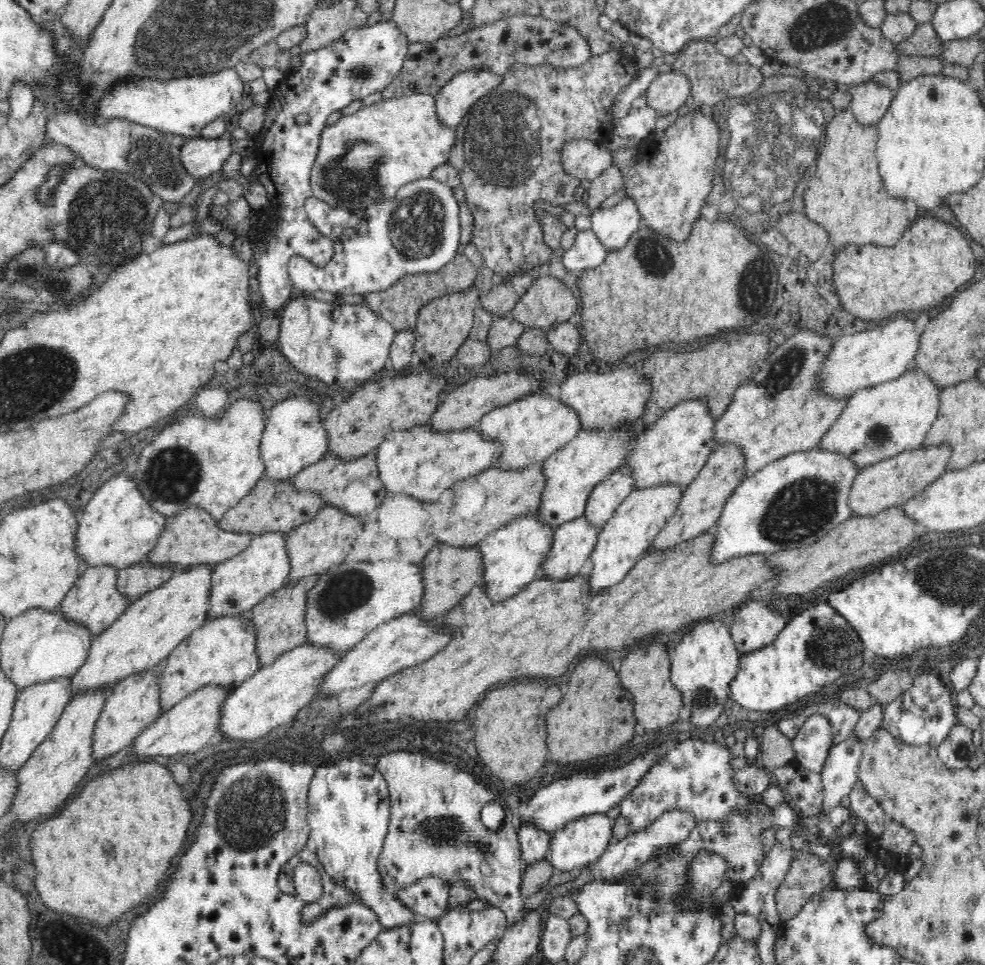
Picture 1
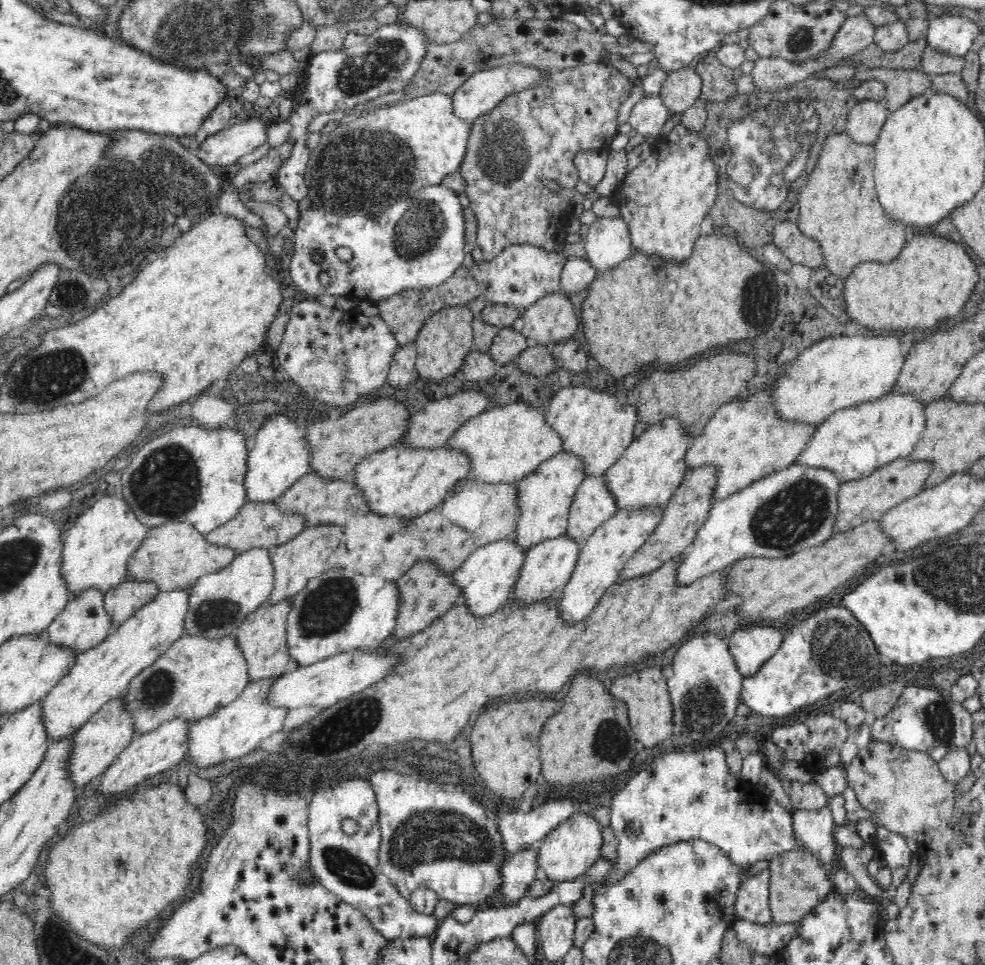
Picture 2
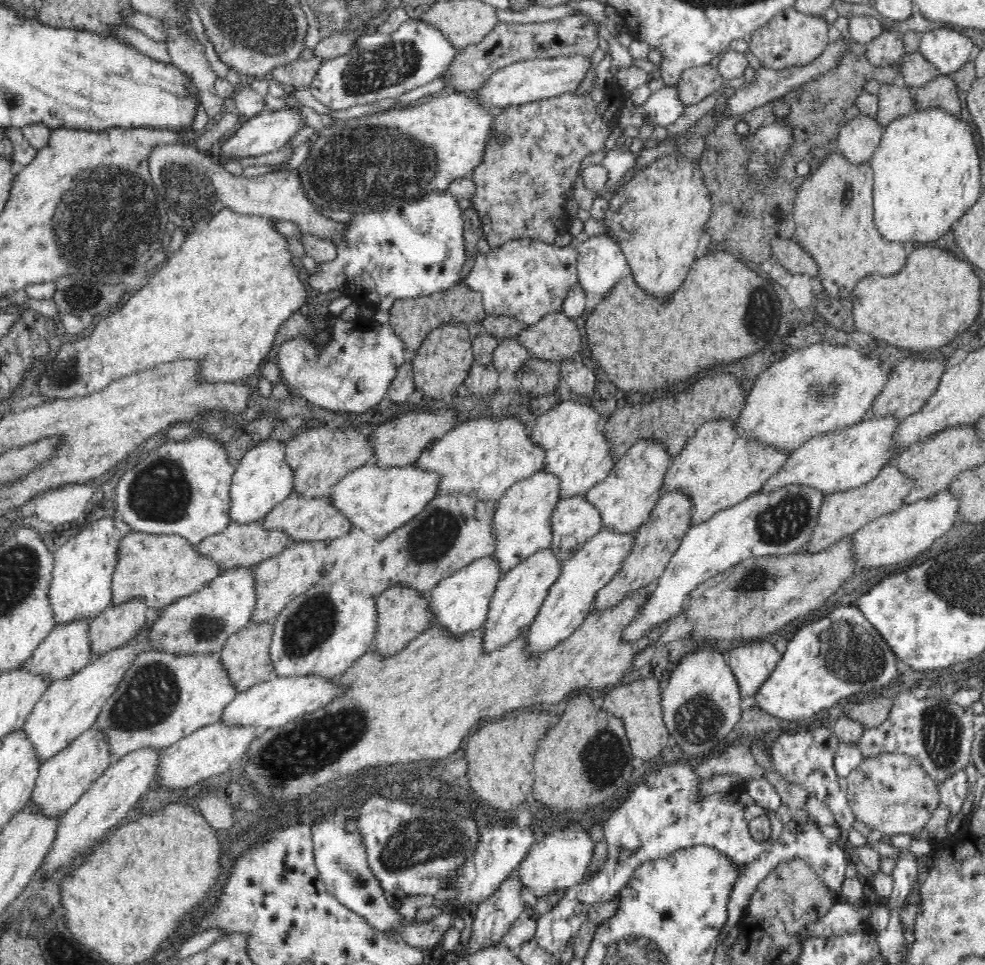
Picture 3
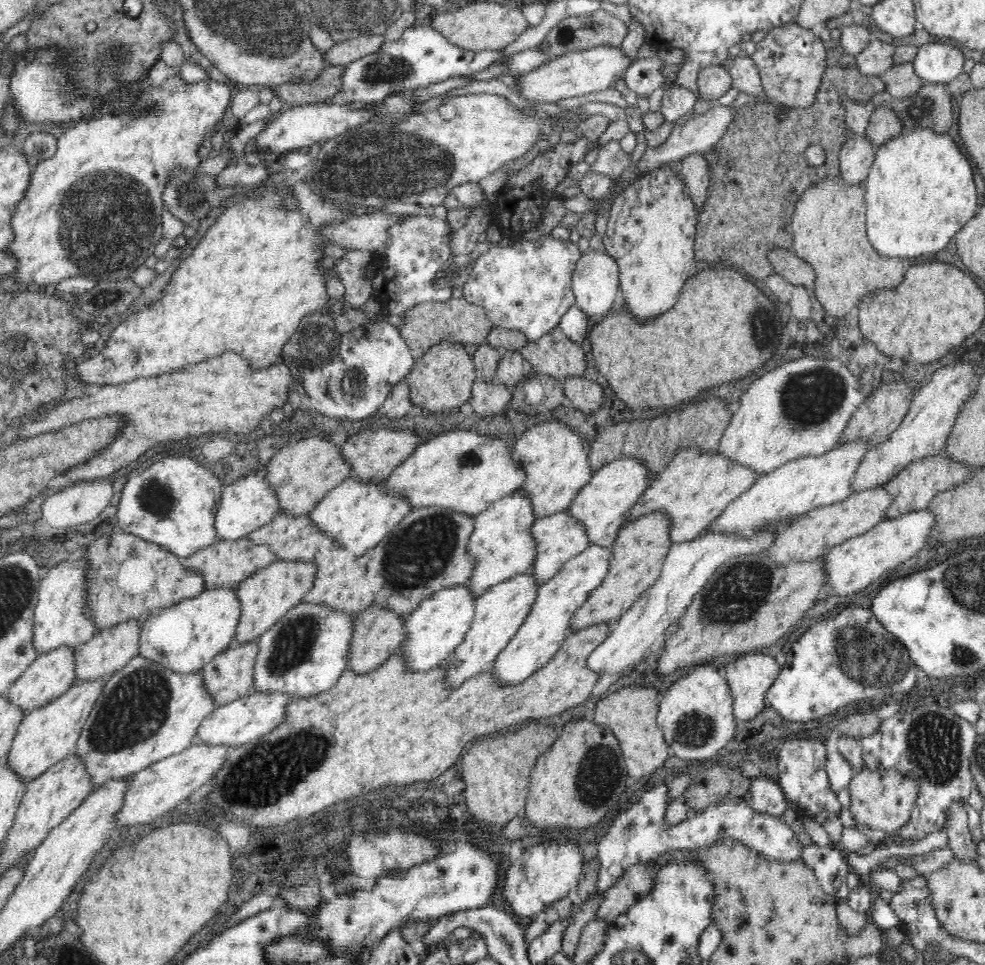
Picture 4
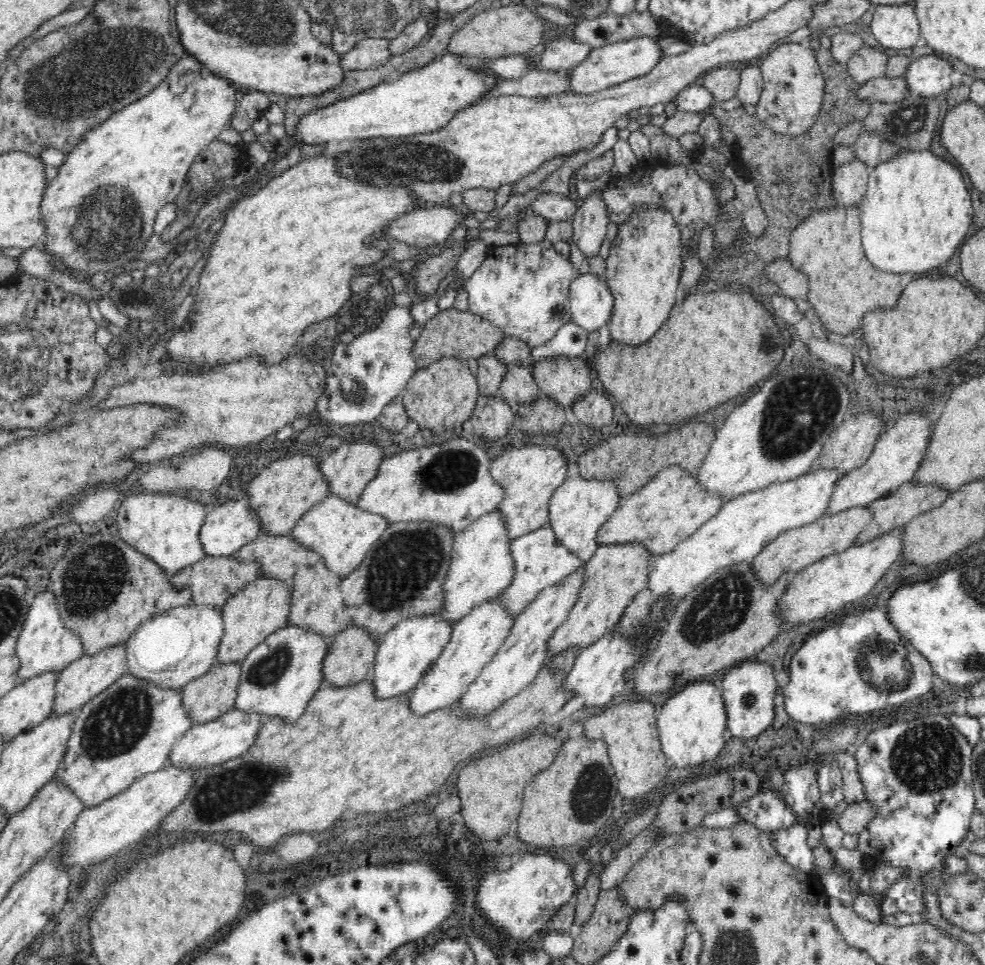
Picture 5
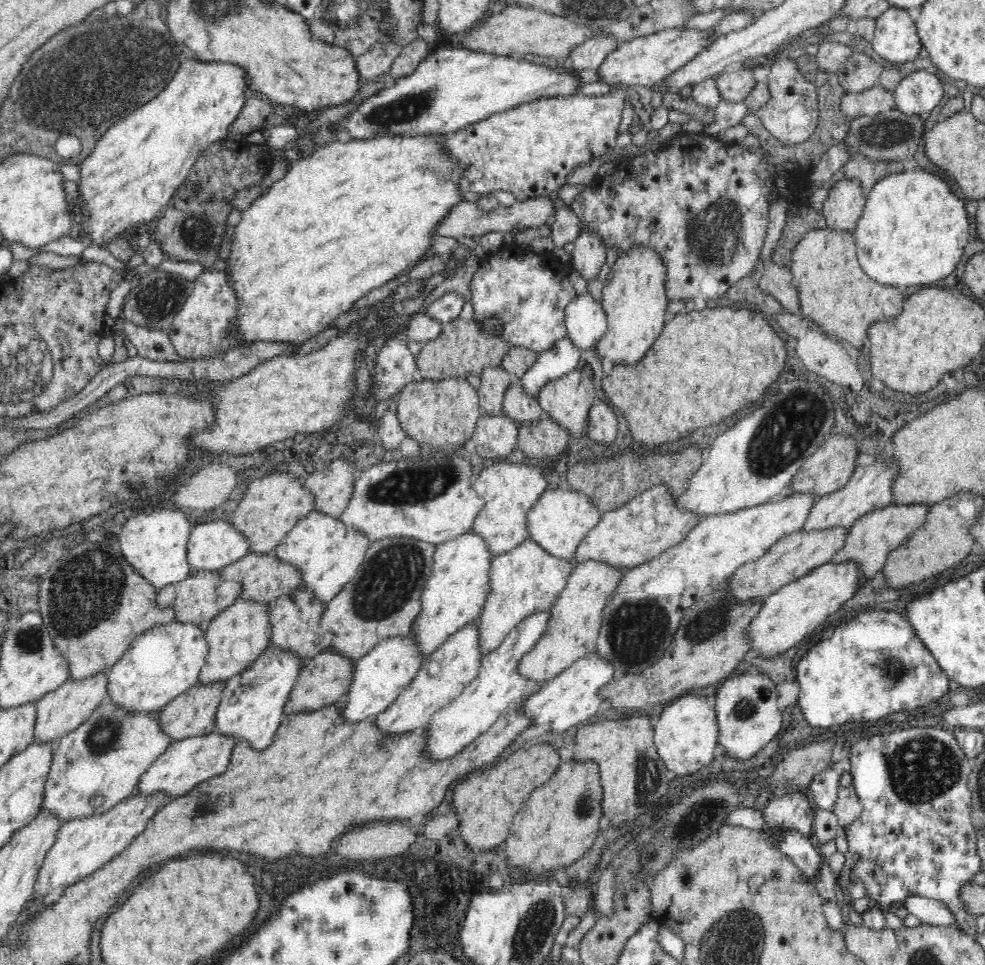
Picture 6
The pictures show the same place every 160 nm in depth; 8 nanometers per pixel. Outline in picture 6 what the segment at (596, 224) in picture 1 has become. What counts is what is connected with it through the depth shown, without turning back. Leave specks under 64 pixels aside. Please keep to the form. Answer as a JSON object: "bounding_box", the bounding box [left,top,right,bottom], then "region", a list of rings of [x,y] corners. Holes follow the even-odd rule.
{"bounding_box":[565,292,607,350],"region":[[[590,292],[574,295],[565,308],[567,334],[580,350],[594,347],[607,329],[604,307]]]}

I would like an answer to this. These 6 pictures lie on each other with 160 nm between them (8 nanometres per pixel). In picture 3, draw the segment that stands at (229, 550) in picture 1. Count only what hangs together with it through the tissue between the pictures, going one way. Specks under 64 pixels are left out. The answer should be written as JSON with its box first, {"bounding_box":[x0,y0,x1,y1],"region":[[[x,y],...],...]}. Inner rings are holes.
{"bounding_box":[112,531,224,608],"region":[[[133,531],[120,542],[120,558],[113,575],[112,603],[119,603],[135,596],[146,597],[148,606],[160,608],[170,606],[181,596],[188,596],[204,588],[210,580],[224,572],[220,563],[202,555],[180,533],[158,533]]]}

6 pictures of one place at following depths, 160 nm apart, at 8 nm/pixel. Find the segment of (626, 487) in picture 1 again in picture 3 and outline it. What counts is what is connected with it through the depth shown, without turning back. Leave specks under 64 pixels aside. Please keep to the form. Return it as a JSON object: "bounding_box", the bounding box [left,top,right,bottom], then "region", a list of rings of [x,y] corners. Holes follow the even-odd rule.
{"bounding_box":[552,494,602,560],"region":[[[576,494],[570,498],[563,498],[554,510],[552,516],[552,549],[562,560],[568,560],[584,543],[594,536],[602,527],[602,511],[587,498],[587,494]]]}

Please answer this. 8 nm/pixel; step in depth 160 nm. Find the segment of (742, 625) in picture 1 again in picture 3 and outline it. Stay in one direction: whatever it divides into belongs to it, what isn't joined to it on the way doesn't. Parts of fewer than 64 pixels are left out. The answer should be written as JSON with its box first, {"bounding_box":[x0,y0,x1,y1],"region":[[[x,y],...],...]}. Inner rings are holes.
{"bounding_box":[726,639,780,699],"region":[[[754,639],[744,646],[726,648],[728,664],[732,667],[742,699],[751,698],[763,680],[774,670],[780,652],[766,639]]]}

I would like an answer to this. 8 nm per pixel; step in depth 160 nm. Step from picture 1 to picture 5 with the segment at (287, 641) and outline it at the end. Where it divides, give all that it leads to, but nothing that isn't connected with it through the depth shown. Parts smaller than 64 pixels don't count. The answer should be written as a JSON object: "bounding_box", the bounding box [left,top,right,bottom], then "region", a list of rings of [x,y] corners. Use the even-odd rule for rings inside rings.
{"bounding_box":[183,661,241,724],"region":[[[240,661],[216,662],[208,672],[183,686],[184,705],[193,724],[215,719],[234,707],[241,672]]]}

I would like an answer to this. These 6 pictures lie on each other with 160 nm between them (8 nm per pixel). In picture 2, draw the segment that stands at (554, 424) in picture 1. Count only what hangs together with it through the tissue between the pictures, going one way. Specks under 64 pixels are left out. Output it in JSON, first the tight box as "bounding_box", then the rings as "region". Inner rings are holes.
{"bounding_box":[446,402,565,484],"region":[[[512,402],[505,406],[485,410],[478,416],[468,419],[446,446],[461,448],[473,458],[473,472],[470,476],[472,479],[498,484],[514,483],[522,480],[526,475],[534,472],[542,462],[563,452],[565,450],[565,440],[550,423],[546,423],[545,408],[532,406],[528,402]]]}

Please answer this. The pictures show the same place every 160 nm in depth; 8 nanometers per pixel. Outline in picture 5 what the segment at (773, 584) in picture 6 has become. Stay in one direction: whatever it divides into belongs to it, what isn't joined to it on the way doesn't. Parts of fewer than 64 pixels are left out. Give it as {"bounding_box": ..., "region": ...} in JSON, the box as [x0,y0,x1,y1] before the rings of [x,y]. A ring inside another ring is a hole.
{"bounding_box":[752,506,874,583],"region":[[[854,506],[848,510],[842,510],[838,514],[825,513],[818,520],[808,524],[781,532],[774,540],[770,541],[758,556],[752,560],[755,572],[759,574],[762,583],[773,583],[784,572],[796,574],[814,561],[830,553],[840,552],[853,545],[860,532],[864,530],[874,519],[874,512],[870,506]]]}

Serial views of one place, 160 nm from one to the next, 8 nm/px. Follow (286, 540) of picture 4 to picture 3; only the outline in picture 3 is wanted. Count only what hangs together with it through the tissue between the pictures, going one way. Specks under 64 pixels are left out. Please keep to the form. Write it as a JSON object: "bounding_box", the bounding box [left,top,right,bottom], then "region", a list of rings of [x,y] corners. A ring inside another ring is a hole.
{"bounding_box":[263,490,353,541],"region":[[[296,490],[276,508],[270,509],[270,512],[263,519],[263,524],[268,529],[284,529],[286,533],[290,533],[290,537],[294,541],[322,539],[330,541],[338,538],[338,536],[348,534],[353,528],[348,515],[335,506],[330,495],[311,498],[310,496],[303,496]]]}

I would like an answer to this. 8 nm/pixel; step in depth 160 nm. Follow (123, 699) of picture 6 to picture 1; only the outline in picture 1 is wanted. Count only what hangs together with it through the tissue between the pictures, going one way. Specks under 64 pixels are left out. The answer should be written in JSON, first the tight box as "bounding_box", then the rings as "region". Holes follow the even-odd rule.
{"bounding_box":[207,529,292,619],"region":[[[276,529],[253,535],[248,548],[216,564],[207,619],[226,613],[250,612],[265,596],[288,583],[292,565],[286,547],[287,534]]]}

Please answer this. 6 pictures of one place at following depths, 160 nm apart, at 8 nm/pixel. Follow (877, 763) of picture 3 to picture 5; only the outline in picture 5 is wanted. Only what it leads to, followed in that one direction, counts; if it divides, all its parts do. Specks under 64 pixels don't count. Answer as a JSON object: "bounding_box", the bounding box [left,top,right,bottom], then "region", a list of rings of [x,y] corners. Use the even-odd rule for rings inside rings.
{"bounding_box":[839,796,878,833],"region":[[[864,796],[858,801],[848,804],[846,810],[839,816],[840,827],[845,833],[861,833],[867,830],[868,824],[878,818],[878,803]]]}

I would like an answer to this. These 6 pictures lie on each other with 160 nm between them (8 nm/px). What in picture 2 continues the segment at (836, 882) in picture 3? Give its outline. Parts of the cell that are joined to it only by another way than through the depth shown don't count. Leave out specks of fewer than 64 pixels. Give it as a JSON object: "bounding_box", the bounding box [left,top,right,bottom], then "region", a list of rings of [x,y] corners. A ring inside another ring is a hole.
{"bounding_box":[793,805,836,870],"region":[[[828,805],[819,808],[817,811],[807,811],[805,813],[793,812],[794,831],[796,840],[802,839],[802,846],[818,859],[826,861],[826,865],[834,870],[836,866],[836,840],[833,837],[834,820],[832,810]]]}

